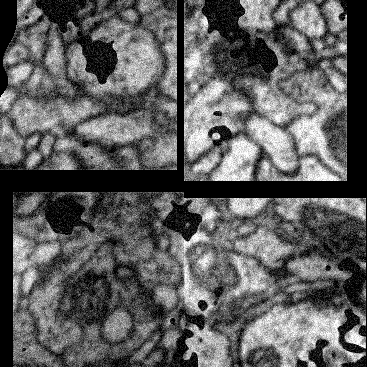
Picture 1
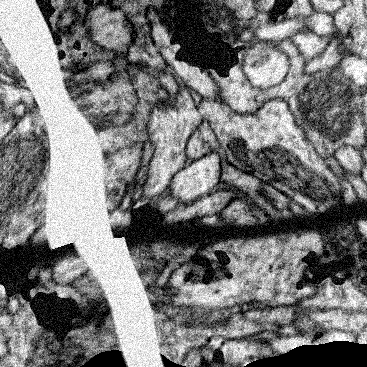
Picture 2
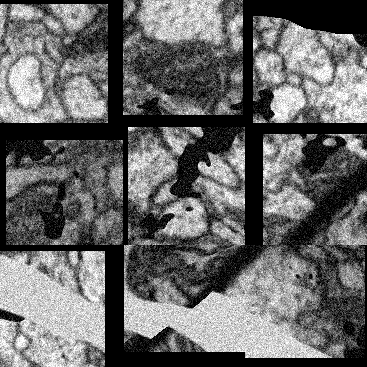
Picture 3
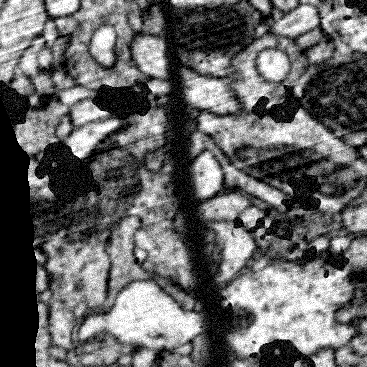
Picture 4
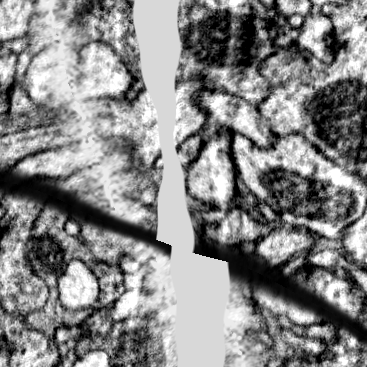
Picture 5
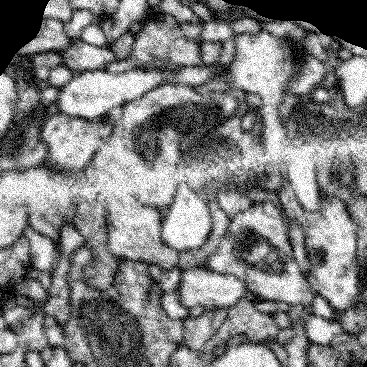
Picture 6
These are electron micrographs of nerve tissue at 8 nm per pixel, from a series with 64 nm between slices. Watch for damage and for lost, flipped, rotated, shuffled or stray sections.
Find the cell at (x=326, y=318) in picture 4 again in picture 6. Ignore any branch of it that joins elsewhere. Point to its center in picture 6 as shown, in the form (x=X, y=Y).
(x=331, y=237)

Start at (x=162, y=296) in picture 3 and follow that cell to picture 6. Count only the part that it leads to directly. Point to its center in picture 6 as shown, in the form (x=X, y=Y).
(x=200, y=286)

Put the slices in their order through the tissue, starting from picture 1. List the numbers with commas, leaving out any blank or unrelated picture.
1, 5, 3, 4, 2, 6

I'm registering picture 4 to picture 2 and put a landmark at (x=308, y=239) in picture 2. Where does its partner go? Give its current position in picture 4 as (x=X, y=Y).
(x=329, y=282)

